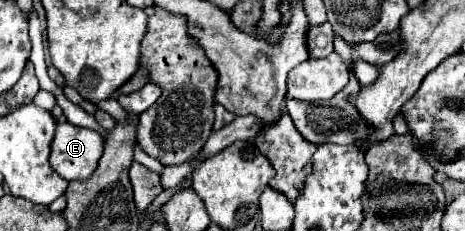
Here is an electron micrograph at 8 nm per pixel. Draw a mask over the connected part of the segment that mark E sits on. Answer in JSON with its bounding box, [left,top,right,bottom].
[51,122,105,182]

